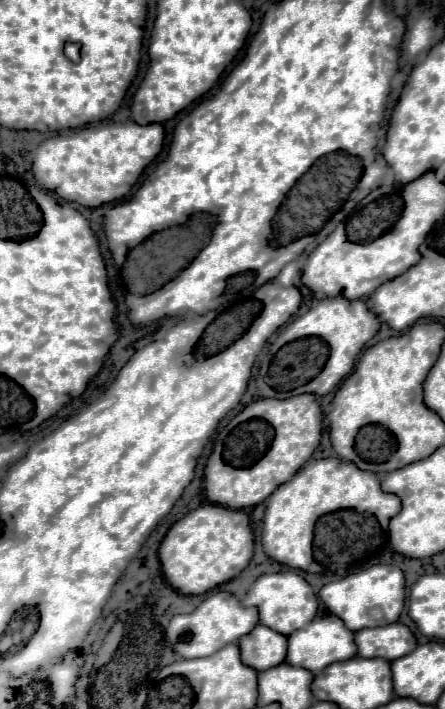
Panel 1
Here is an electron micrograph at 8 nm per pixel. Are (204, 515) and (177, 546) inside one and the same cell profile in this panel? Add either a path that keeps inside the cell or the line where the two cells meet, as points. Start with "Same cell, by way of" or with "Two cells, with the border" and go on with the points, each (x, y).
Same cell, by way of (212, 525), (180, 546)

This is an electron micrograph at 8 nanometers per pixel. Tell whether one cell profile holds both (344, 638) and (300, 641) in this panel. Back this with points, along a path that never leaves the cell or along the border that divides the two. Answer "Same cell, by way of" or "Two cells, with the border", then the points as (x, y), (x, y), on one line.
Same cell, by way of (321, 642)

